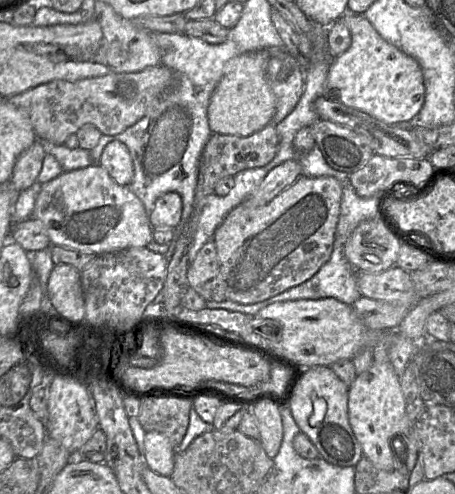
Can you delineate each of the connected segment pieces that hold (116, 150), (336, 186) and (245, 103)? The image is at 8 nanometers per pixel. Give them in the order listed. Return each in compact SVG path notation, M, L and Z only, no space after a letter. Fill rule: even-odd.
M118 140L109 142L98 162L119 185L128 186L134 175L131 155L127 146Z
M301 176L266 205L248 208L244 203L234 207L216 229L216 245L226 300L254 304L304 283L330 259L340 216L343 183L331 176Z
M258 50L236 56L226 63L208 106L212 133L248 136L272 122L276 97L267 76L269 58L267 51Z

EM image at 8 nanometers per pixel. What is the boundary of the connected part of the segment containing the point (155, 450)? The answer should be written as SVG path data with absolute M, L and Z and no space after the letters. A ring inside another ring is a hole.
M148 431L144 436L146 465L163 476L170 476L174 469L176 447L163 433Z

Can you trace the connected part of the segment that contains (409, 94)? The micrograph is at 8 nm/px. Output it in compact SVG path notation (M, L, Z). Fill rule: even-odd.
M346 11L342 19L351 33L351 46L334 59L327 76L325 96L359 109L389 125L408 124L425 101L425 85L419 63L387 42L363 14Z

